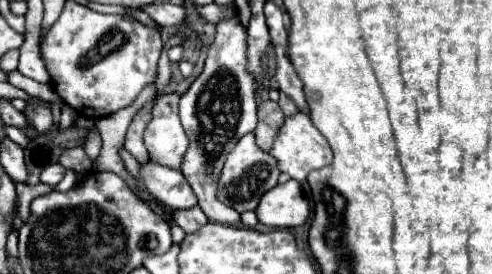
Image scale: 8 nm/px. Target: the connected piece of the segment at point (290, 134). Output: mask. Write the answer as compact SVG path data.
M298 110L298 114L286 116L284 124L280 126L280 130L276 134L276 140L274 140L274 146L272 146L270 154L278 160L280 172L290 174L290 178L294 178L298 182L304 182L306 176L312 170L328 166L332 162L332 148L330 148L330 144L324 140L320 130L312 124L310 116L304 114L302 110Z

